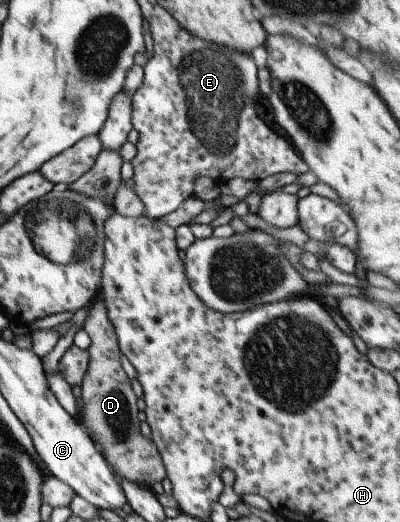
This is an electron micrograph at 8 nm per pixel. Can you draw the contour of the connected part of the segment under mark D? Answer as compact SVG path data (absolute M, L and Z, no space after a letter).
M97 296L97 301L92 302L90 308L81 327L91 339L91 346L88 348L90 362L80 385L83 406L79 409L76 420L103 454L116 477L151 489L156 482L162 482L166 478L164 463L152 440L145 438L140 432L138 398L121 367L118 339L108 318L103 298Z

